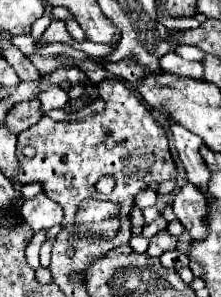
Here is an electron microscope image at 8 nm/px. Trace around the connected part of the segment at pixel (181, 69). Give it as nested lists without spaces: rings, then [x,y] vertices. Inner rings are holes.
[[[167,53],[161,61],[161,69],[171,75],[179,77],[193,77],[193,79],[203,79],[203,65],[199,61],[187,61],[179,57],[177,53]]]

